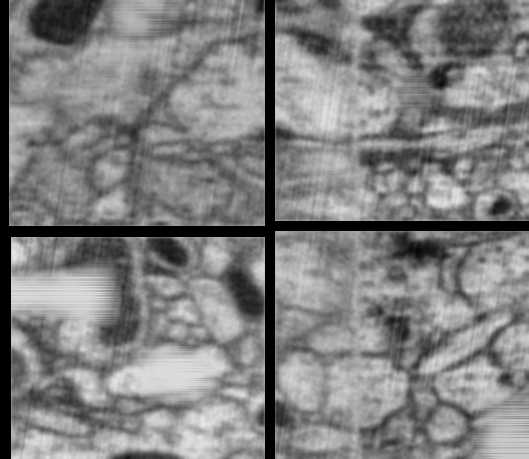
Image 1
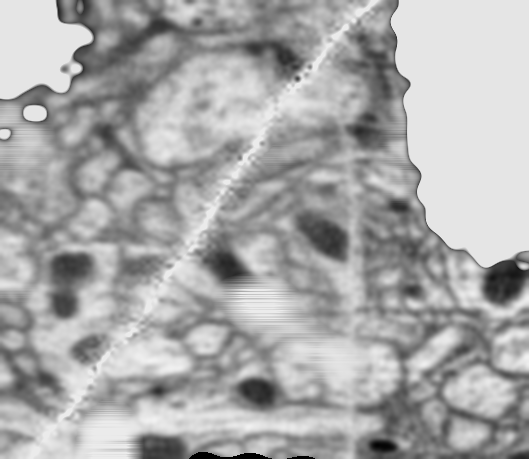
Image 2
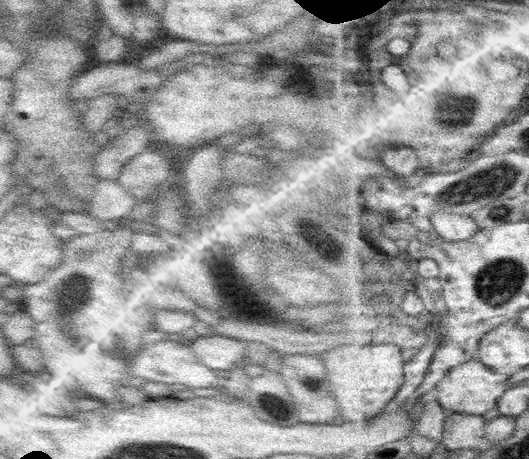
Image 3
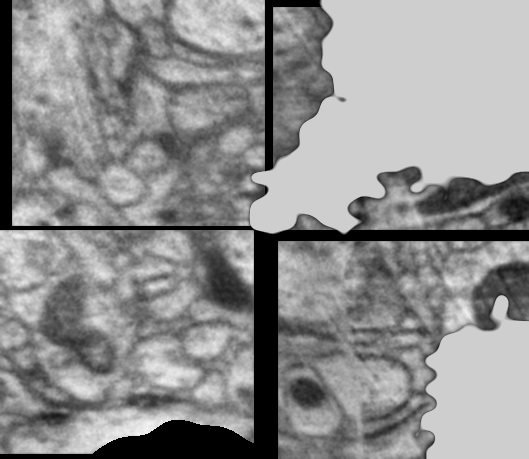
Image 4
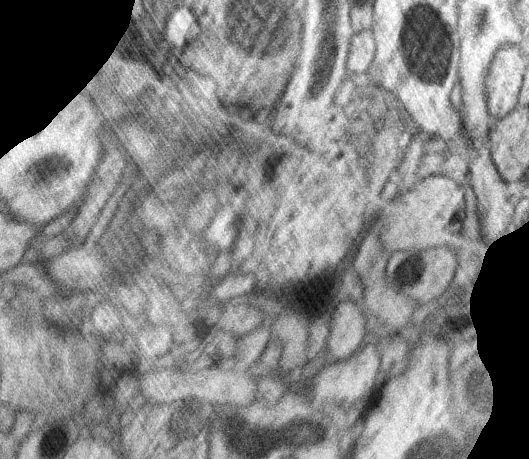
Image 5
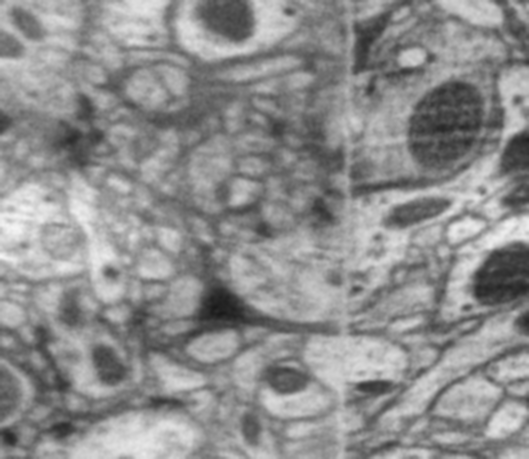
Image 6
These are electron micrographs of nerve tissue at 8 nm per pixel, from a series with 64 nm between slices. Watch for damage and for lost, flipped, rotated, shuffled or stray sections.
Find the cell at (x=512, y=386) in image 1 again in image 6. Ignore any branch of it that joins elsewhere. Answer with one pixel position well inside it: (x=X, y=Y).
(x=468, y=403)

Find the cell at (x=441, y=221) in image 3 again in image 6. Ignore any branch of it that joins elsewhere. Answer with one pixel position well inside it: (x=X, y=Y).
(x=466, y=228)

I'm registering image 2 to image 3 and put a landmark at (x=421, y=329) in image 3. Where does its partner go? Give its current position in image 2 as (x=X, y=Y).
(x=424, y=328)

